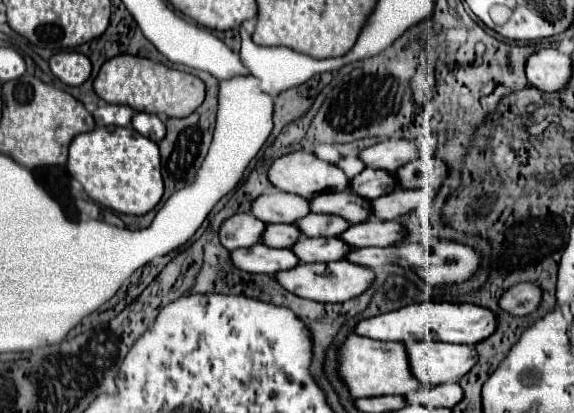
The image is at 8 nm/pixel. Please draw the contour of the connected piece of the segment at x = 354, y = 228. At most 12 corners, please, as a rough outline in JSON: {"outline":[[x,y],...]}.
{"outline":[[397,221],[351,225],[349,247],[389,247],[403,239]]}

